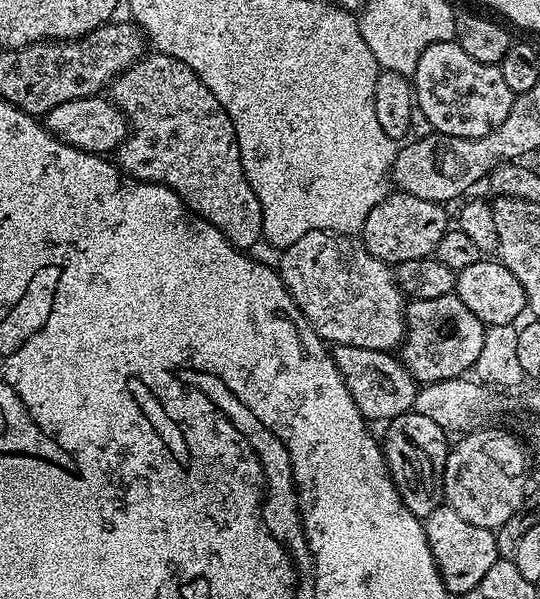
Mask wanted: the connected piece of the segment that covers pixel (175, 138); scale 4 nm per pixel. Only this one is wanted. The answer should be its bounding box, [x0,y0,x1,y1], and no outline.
[110,51,264,250]

